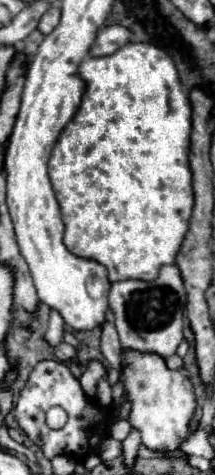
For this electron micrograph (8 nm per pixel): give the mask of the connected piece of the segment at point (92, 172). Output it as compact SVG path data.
M130 42L124 48L120 48L118 52L114 52L112 56L86 58L80 64L78 74L88 82L86 94L82 98L82 104L80 104L74 120L68 122L68 126L58 136L58 142L56 142L56 146L50 154L50 162L48 162L52 188L60 202L64 226L66 226L64 244L72 254L76 254L80 258L96 260L98 264L106 266L108 278L112 282L126 280L126 278L136 278L136 280L144 280L144 282L156 280L160 266L174 262L178 248L182 246L182 236L186 236L186 224L190 222L190 208L194 208L194 192L190 188L190 164L188 164L190 132L192 132L192 120L190 120L192 108L190 108L188 94L184 92L184 88L178 80L178 72L176 72L174 62L170 60L170 56L162 48L158 48L154 44L144 44L144 42Z

